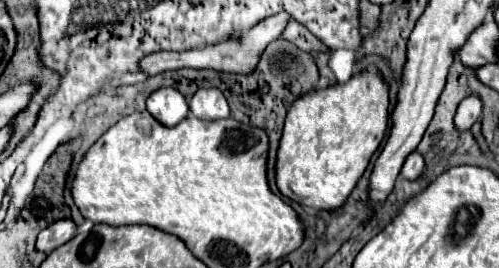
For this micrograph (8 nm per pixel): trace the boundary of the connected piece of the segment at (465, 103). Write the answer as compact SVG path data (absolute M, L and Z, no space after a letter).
M477 93L465 97L455 115L457 129L469 129L475 121L479 121L481 109L483 109L483 103L481 103L481 97L477 97Z

